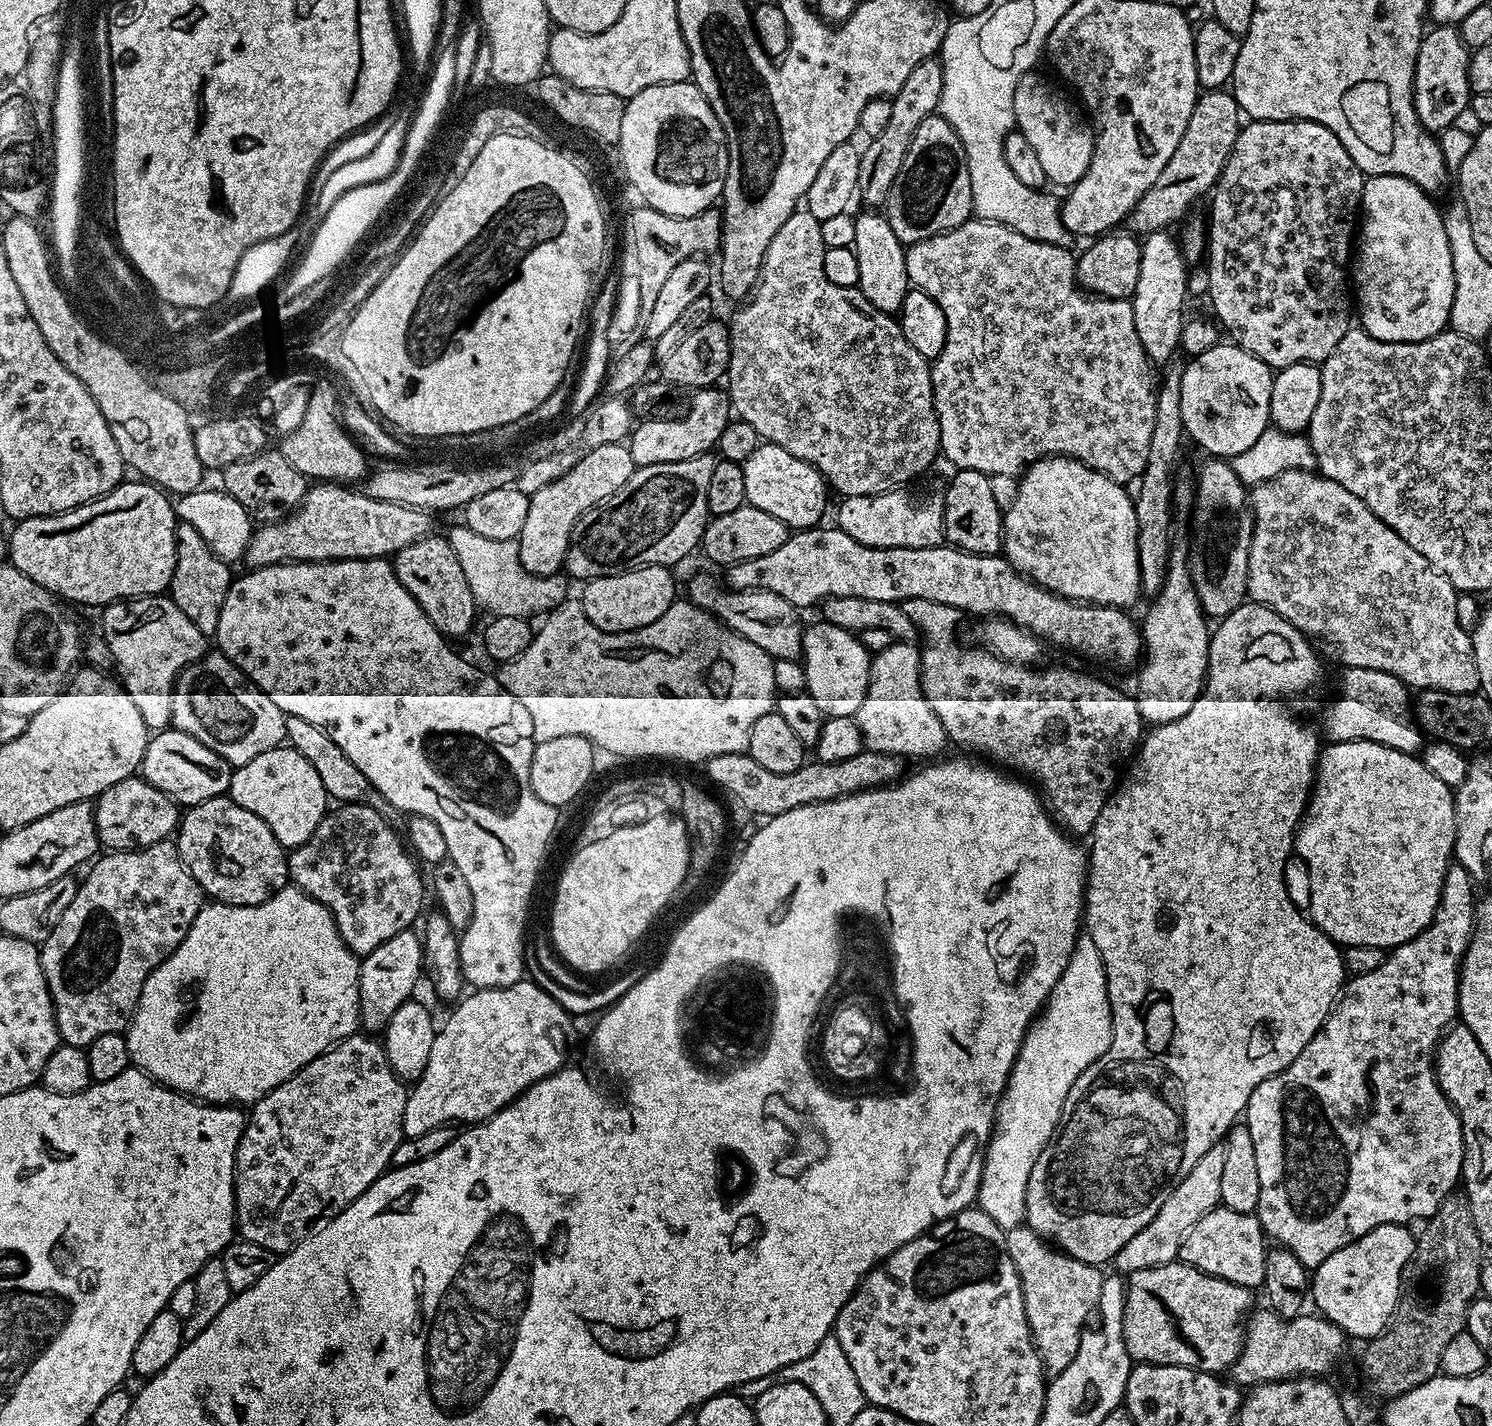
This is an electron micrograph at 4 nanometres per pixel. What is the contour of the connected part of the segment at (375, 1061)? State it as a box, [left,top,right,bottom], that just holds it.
[235,1032,407,1254]

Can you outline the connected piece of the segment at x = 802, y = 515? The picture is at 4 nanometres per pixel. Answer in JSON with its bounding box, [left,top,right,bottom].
[742,442,830,530]

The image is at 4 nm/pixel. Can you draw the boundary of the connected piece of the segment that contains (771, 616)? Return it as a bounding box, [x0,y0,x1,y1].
[688,572,804,660]

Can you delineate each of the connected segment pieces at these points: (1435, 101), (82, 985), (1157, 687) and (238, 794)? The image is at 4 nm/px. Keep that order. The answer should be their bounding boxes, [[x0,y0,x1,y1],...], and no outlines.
[[1414,24,1472,134],[39,839,206,1049],[1135,547,1210,726],[227,746,330,850]]

